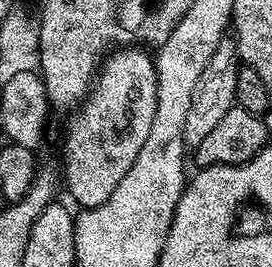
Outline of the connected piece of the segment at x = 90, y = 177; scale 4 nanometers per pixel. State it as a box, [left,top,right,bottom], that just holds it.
[64,48,156,207]

